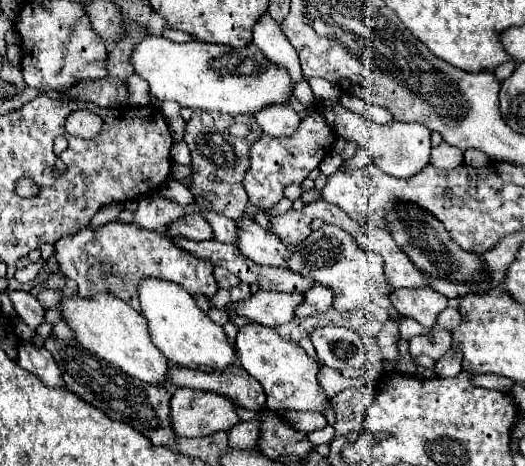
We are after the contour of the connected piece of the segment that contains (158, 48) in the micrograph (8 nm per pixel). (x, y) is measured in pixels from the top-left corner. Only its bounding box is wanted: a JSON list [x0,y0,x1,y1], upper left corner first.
[132,33,294,113]

